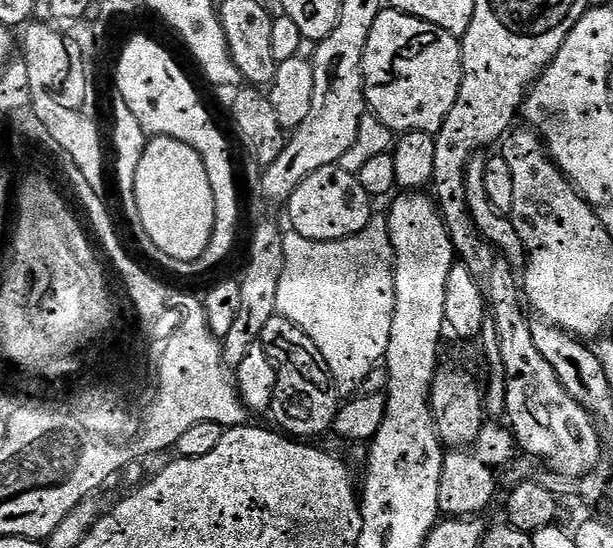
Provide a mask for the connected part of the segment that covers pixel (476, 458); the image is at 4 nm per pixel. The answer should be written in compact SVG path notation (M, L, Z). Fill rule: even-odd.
M499 422L484 423L474 444L448 451L444 455L439 491L439 510L444 517L475 518L483 514L479 512L490 506L491 499L495 496L495 472L491 468L505 463L517 452L515 437L512 436L510 427L497 423Z

